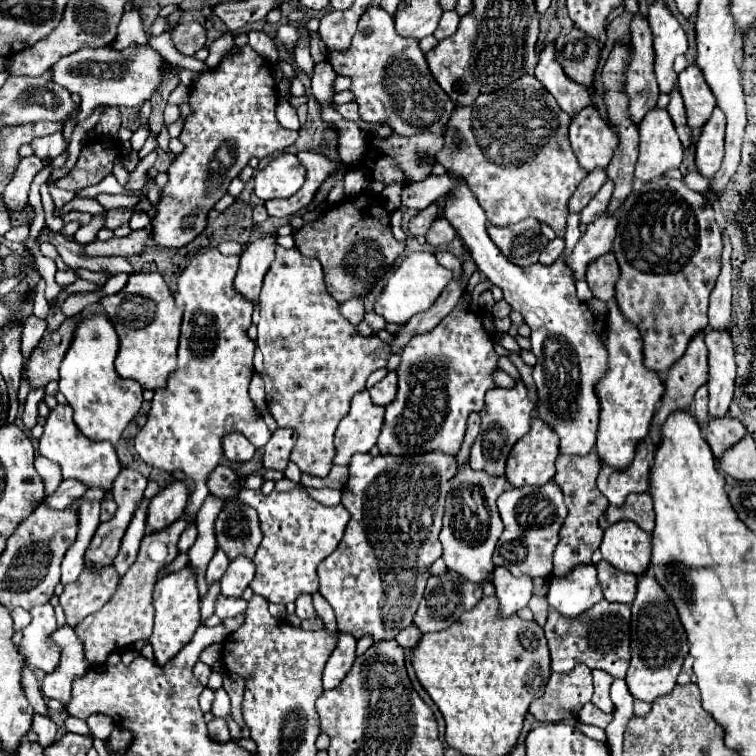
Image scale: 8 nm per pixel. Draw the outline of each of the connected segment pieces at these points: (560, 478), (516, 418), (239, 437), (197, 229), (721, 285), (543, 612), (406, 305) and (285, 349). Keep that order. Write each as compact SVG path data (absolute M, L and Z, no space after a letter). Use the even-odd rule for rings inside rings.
M589 453L583 457L579 457L579 455L559 455L557 457L555 483L563 489L569 515L567 515L567 523L565 523L563 531L559 533L561 541L555 549L553 575L563 577L571 567L575 567L579 563L591 563L591 553L595 549L599 549L599 545L601 545L603 531L599 527L599 515L607 509L609 501L603 497L601 491L597 491L597 485L595 485L597 475L599 475L599 457L595 453Z
M519 381L513 389L501 389L495 387L487 391L485 395L485 409L481 411L481 431L479 437L475 439L471 447L471 457L469 457L469 467L475 471L487 471L493 477L505 475L505 461L511 451L511 447L525 435L529 433L529 423L531 423L531 411L535 409L535 401L529 399L527 387L523 381Z
M227 433L223 437L223 453L229 461L249 461L255 455L255 447L243 433Z
M245 45L237 55L223 57L219 67L201 73L191 85L193 113L179 135L185 151L169 167L169 181L151 217L151 239L157 247L181 249L207 227L207 213L227 195L229 183L253 159L277 155L297 141L297 131L279 125L275 107L279 101L271 65Z
M723 233L723 253L721 253L721 273L717 277L715 289L709 299L709 327L729 327L731 323L731 243L727 233Z
M531 597L531 601L529 601L529 605L527 605L529 609L531 609L531 613L533 613L533 619L543 627L545 625L545 621L547 621L547 607L549 607L549 603L547 603L547 597L545 599L539 599L539 597Z
M411 253L411 255L403 257L401 265L387 279L381 295L375 301L373 311L377 315L381 315L387 323L395 323L395 325L407 323L407 319L411 319L413 315L421 313L421 311L427 311L431 307L431 303L441 295L441 291L451 281L451 277L453 277L453 273L447 271L445 267L441 267L433 253Z
M275 247L275 261L263 279L257 327L257 347L265 355L263 381L269 413L279 427L297 433L291 461L303 473L325 477L333 467L335 429L349 413L353 395L365 389L367 377L387 365L389 345L377 335L359 335L329 295L321 263L303 257L297 247Z

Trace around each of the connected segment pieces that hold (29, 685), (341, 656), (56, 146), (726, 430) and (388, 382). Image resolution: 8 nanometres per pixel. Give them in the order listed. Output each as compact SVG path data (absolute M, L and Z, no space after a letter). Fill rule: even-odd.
M25 669L25 671L23 671L23 689L25 689L25 693L27 693L27 699L29 699L31 707L35 709L35 713L51 717L51 713L49 713L49 707L47 707L47 703L45 703L43 695L41 695L41 691L39 691L37 679L35 679L35 675L33 675L29 669Z
M339 635L337 649L333 651L323 671L323 689L335 689L353 667L353 661L355 661L355 639L351 639L349 635Z
M57 131L57 133L47 135L43 139L35 139L35 143L31 143L31 147L35 149L35 155L39 159L43 159L47 155L57 157L57 155L61 155L67 149L67 141L63 137L63 131Z
M721 417L721 419L709 419L709 427L705 431L705 439L715 455L715 459L719 455L723 455L723 451L727 451L727 447L733 447L735 441L739 441L745 435L745 427L739 419L733 417Z
M389 371L383 381L379 381L377 385L371 387L369 393L371 393L371 401L375 405L381 405L381 407L389 405L395 399L395 393L397 393L397 377L395 377L395 371Z

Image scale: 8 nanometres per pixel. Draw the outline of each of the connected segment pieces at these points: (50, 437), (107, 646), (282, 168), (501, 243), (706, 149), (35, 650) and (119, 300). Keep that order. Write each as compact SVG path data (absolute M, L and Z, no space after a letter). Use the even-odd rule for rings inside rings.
M57 405L55 409L51 409L47 423L43 427L43 435L39 439L39 453L51 461L57 461L61 465L63 471L63 479L71 477L71 479L79 479L83 483L87 483L87 487L103 487L103 489L111 489L111 483L115 481L115 477L119 475L121 467L119 467L119 459L117 453L113 449L111 443L95 443L91 439L87 439L73 423L73 411L69 405Z
M181 515L169 527L165 527L161 531L149 531L143 537L143 541L141 541L141 549L139 549L137 561L121 577L115 595L103 605L101 611L87 615L75 627L75 633L83 639L85 657L87 657L87 661L93 667L105 663L107 657L109 657L109 653L113 653L117 649L131 647L133 643L151 637L151 633L153 633L153 617L155 617L155 609L153 609L153 585L159 581L161 569L165 565L169 565L177 557L177 553L179 553L177 541L179 541L181 533L187 529L187 525L189 525L187 521L189 521L189 517Z
M281 153L255 175L255 195L263 201L287 199L305 183L305 167L291 153Z
M523 219L507 227L487 225L487 233L501 253L515 265L527 267L539 261L541 251L547 247L547 237L541 233L537 219Z
M715 107L711 119L701 129L699 141L697 141L697 167L703 177L711 179L723 161L723 139L725 139L725 113Z
M45 603L45 605L33 607L31 615L33 615L33 621L25 627L23 643L19 645L19 649L23 651L31 667L51 673L59 665L59 657L61 657L59 647L49 639L51 633L55 633L57 629L53 605Z
M133 273L129 283L117 295L101 299L109 313L121 347L115 359L115 369L125 379L135 379L143 389L161 389L169 375L177 369L177 343L183 311L175 305L173 295L159 273Z

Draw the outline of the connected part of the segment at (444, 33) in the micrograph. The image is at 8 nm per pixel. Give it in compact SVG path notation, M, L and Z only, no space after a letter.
M445 11L441 21L439 21L439 27L437 31L433 33L437 39L445 39L445 37L451 37L455 31L457 31L457 25L459 25L459 15L457 11Z

